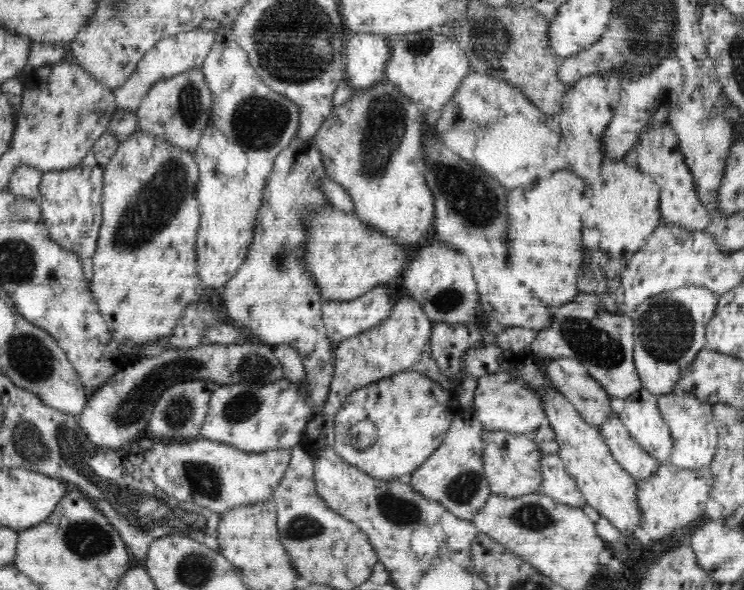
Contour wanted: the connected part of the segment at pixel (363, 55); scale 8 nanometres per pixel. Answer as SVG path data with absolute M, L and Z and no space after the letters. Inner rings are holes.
M355 34L343 48L345 78L355 92L386 79L385 68L391 55L388 39L379 34Z

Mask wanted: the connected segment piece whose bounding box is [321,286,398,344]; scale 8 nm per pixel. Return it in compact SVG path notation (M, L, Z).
M376 286L356 298L356 300L350 300L350 302L324 301L321 311L327 338L332 344L339 344L340 342L359 336L359 334L370 330L370 328L374 328L374 326L379 326L390 316L396 300L398 300L398 296L392 294L389 286Z

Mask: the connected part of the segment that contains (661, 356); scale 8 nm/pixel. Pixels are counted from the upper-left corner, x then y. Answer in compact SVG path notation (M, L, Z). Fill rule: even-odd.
M690 285L647 298L642 304L638 304L636 310L632 311L635 336L633 359L642 386L646 390L655 395L676 393L675 386L681 372L692 364L694 357L698 355L700 350L705 349L706 327L714 316L718 299L719 295L710 292L707 288Z

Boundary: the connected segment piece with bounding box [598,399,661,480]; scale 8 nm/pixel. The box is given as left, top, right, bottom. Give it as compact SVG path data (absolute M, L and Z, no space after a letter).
M612 400L611 406L614 407L616 415L610 415L599 426L599 433L609 446L614 460L635 480L651 477L661 463L629 436L618 415L621 405L622 401Z

